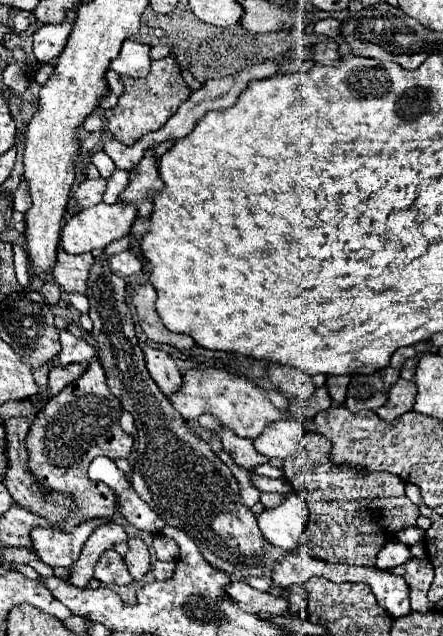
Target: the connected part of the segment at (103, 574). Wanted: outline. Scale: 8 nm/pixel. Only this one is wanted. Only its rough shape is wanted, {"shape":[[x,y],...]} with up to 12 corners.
{"shape":[[106,550],[94,578],[104,584],[132,582],[122,556]]}

